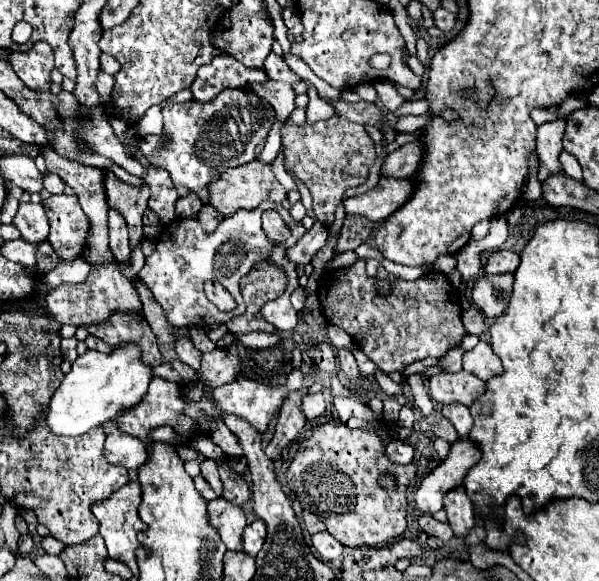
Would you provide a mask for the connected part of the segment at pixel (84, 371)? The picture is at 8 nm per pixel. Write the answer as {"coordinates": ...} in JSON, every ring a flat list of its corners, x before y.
{"coordinates":[[136,344,116,346,110,354,86,350,86,354,72,362,72,370,64,376,50,400,48,426,60,436,80,436,144,400,152,378,152,368,142,362,142,350]]}

